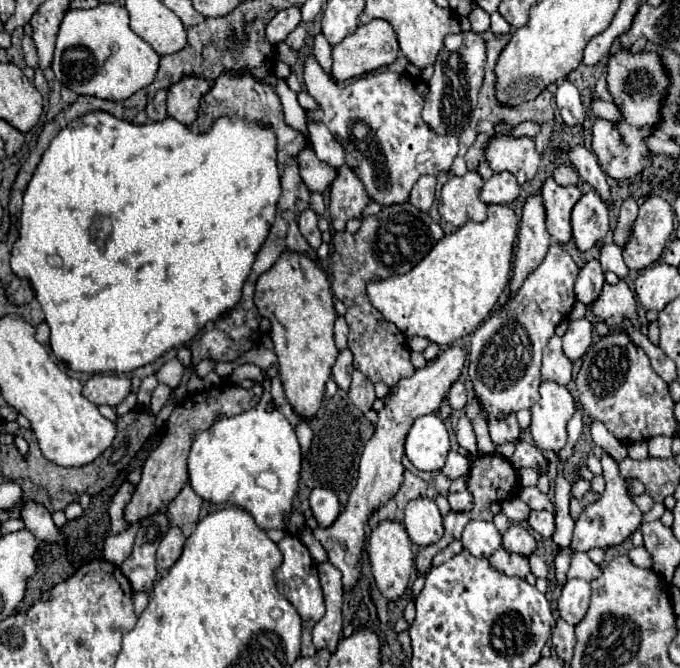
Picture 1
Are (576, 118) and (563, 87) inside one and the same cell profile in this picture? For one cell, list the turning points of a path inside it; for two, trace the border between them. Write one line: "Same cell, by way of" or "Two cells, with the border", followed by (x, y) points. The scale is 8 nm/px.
Same cell, by way of (577, 117)

